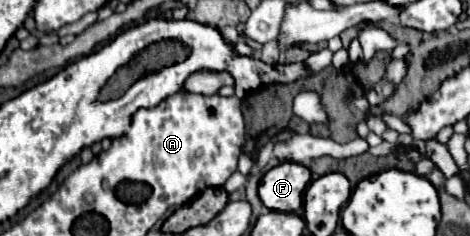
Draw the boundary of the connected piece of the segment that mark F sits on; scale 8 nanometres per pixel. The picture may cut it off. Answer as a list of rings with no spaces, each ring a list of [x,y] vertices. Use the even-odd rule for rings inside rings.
[[[281,162],[265,172],[259,184],[261,202],[279,212],[299,212],[303,206],[303,194],[311,182],[311,170],[297,162]]]

